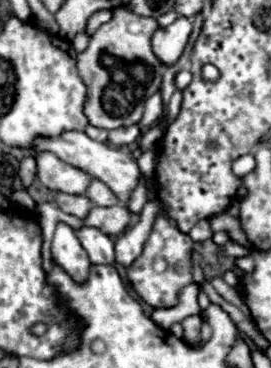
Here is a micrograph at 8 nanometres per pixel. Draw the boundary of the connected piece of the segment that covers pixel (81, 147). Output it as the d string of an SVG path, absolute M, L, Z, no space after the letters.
M63 132L59 138L37 138L33 142L33 150L39 150L39 152L49 150L49 152L57 154L63 162L67 162L71 166L77 166L77 168L85 170L87 174L91 174L93 178L105 182L125 206L129 204L129 196L137 188L139 178L141 178L139 166L137 166L131 152L111 148L111 146L107 146L103 142L95 142L85 132Z

